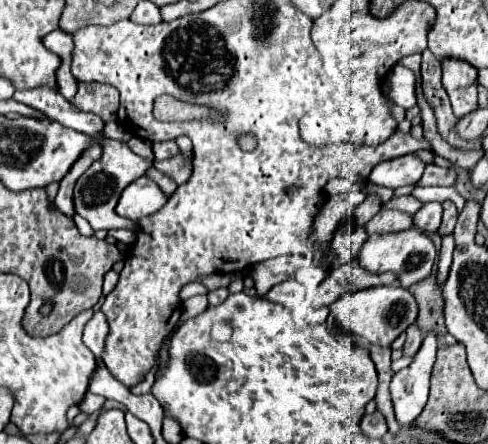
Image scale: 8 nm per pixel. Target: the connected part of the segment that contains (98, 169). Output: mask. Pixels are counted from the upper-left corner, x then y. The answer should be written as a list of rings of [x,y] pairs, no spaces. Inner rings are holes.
[[[102,137],[98,139],[102,145],[102,157],[98,161],[94,161],[88,171],[76,181],[74,185],[74,211],[84,217],[92,229],[111,229],[108,235],[115,238],[118,242],[123,242],[127,246],[133,245],[136,236],[133,231],[134,221],[122,219],[120,215],[116,215],[114,207],[120,199],[120,193],[124,191],[126,185],[130,185],[132,181],[136,181],[138,177],[142,177],[142,173],[152,165],[146,159],[142,159],[140,155],[136,155],[126,141],[118,141],[118,139],[108,139]],[[126,227],[126,229],[122,229]]]

